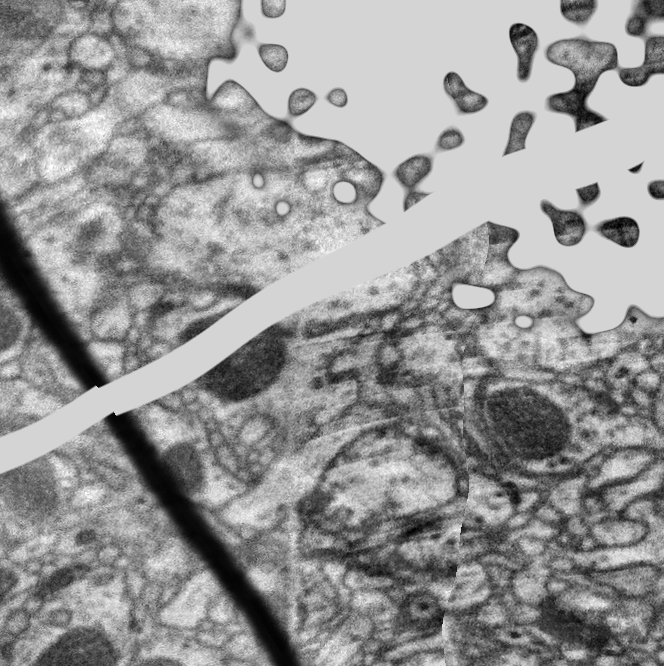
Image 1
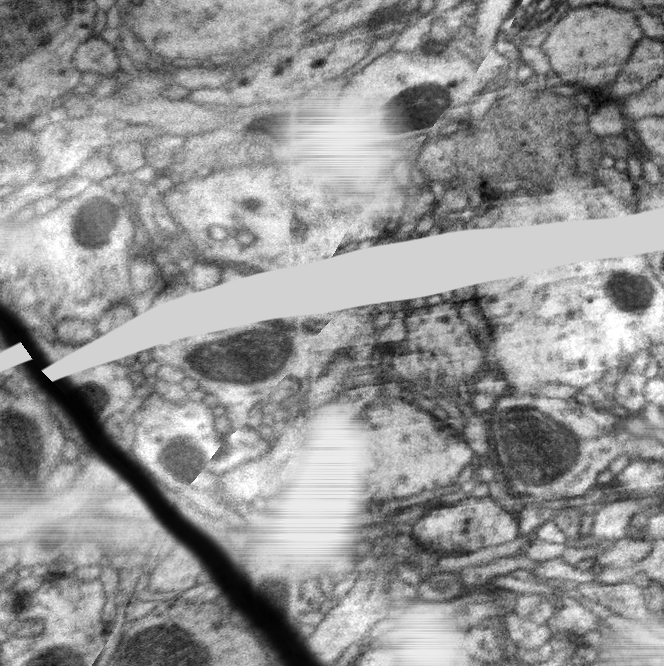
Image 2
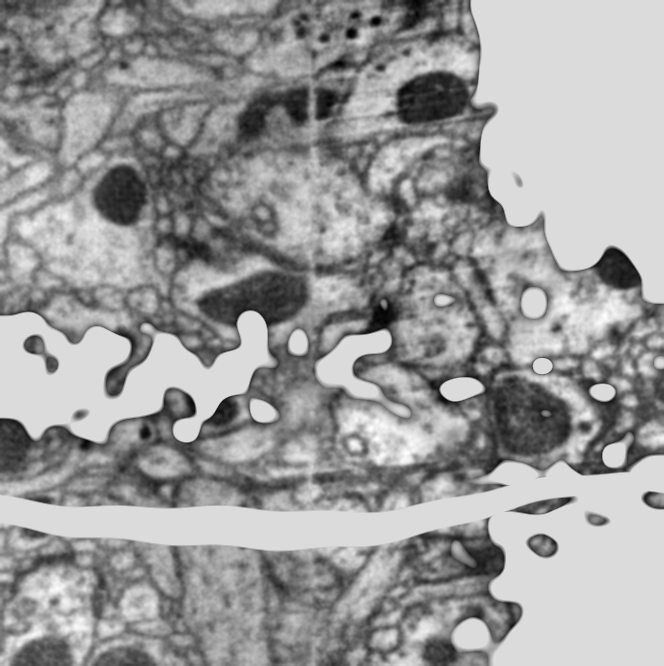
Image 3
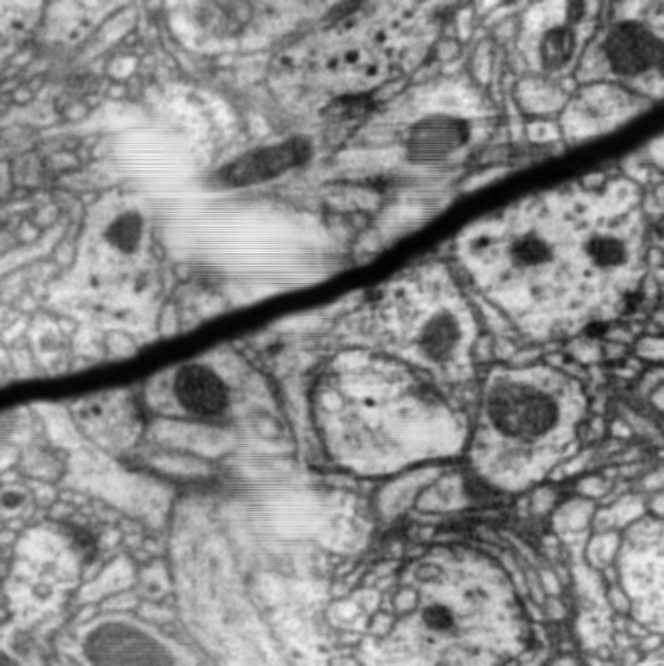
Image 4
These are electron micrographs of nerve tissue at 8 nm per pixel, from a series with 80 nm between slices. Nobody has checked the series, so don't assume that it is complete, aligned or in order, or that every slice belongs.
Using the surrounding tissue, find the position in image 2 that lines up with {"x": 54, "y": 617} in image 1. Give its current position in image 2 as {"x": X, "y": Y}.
{"x": 32, "y": 626}

